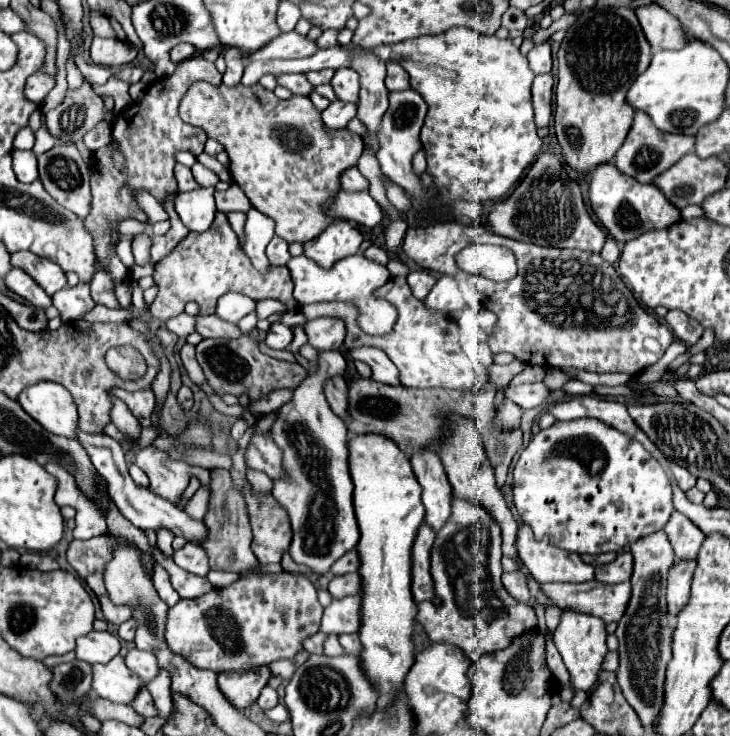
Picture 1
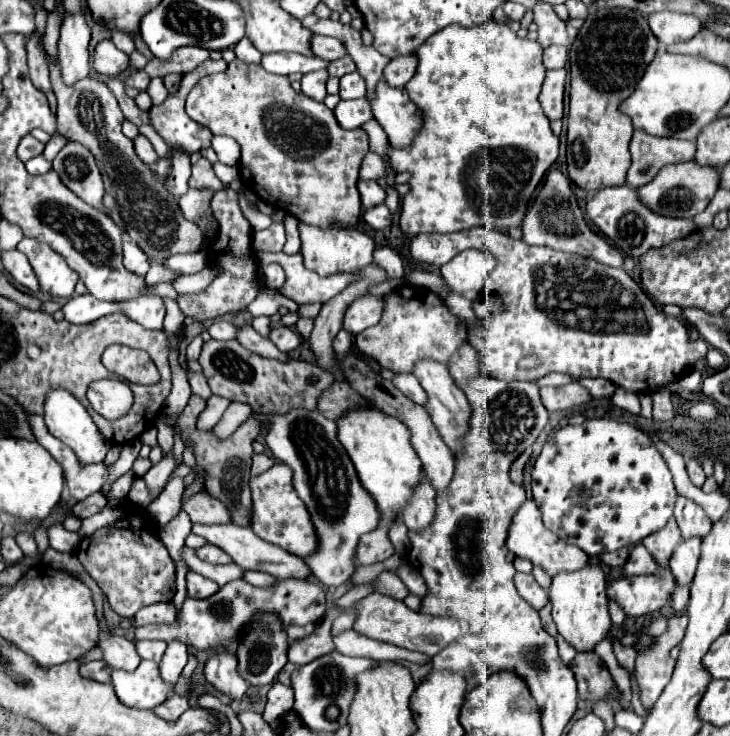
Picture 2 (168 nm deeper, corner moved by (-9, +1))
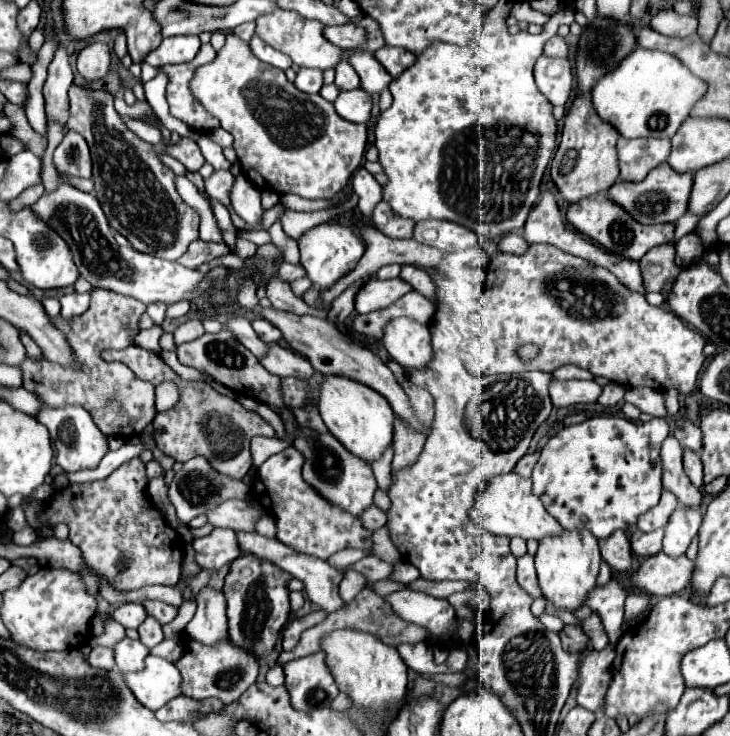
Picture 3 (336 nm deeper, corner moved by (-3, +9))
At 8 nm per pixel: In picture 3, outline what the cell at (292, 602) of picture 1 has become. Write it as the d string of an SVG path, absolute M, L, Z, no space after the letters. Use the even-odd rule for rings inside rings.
M124 603L124 605L120 605L114 613L112 613L112 617L120 623L120 625L124 625L126 629L138 629L138 625L144 621L144 617L146 617L146 611L144 611L144 607L142 605L138 605L138 603Z

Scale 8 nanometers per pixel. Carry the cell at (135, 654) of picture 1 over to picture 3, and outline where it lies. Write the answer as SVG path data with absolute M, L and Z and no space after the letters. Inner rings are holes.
M148 615L148 617L144 619L144 623L138 627L138 633L140 633L140 641L142 641L146 647L150 647L150 649L164 639L162 629L160 629L160 623L158 623L152 615Z

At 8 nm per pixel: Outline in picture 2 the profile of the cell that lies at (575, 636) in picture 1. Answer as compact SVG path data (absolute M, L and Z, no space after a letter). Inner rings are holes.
M588 565L574 573L556 575L552 579L552 587L550 587L548 595L552 601L552 619L558 627L558 633L578 653L594 651L594 647L608 637L612 621L610 621L610 613L608 613L606 581L604 581L604 573L598 565Z

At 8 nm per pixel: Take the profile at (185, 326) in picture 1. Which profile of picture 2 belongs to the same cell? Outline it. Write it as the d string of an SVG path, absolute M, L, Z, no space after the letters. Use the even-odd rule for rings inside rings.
M214 321L210 327L208 327L208 333L212 339L234 339L236 335L236 327L232 323L226 323L226 321Z

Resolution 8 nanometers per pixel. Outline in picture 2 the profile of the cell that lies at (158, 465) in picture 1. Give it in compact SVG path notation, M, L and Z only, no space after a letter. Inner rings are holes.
M194 493L182 497L182 509L190 515L192 523L230 523L228 509L210 495Z

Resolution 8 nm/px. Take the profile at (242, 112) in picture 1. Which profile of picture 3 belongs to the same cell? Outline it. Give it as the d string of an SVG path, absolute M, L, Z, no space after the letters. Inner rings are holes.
M234 33L226 35L226 43L212 63L198 67L190 89L206 111L220 121L222 129L234 137L232 147L242 163L242 173L260 189L270 189L278 195L294 193L304 199L332 199L362 165L366 151L366 125L340 119L330 101L296 89L294 83L286 79L284 71L256 59L248 43Z

